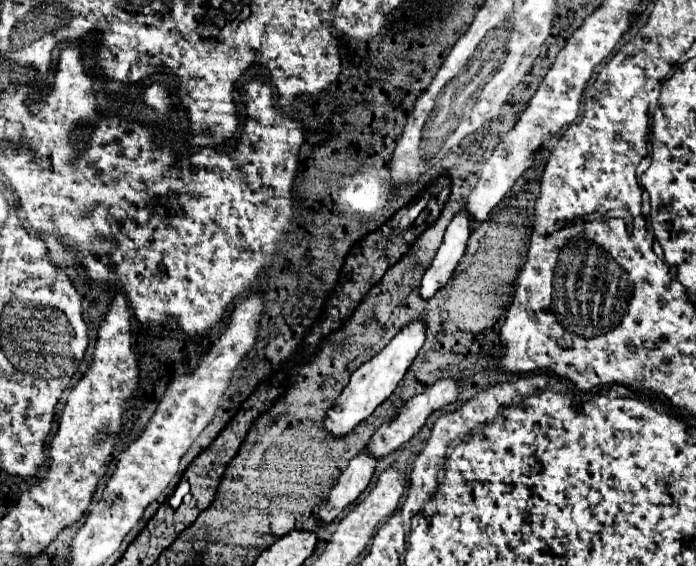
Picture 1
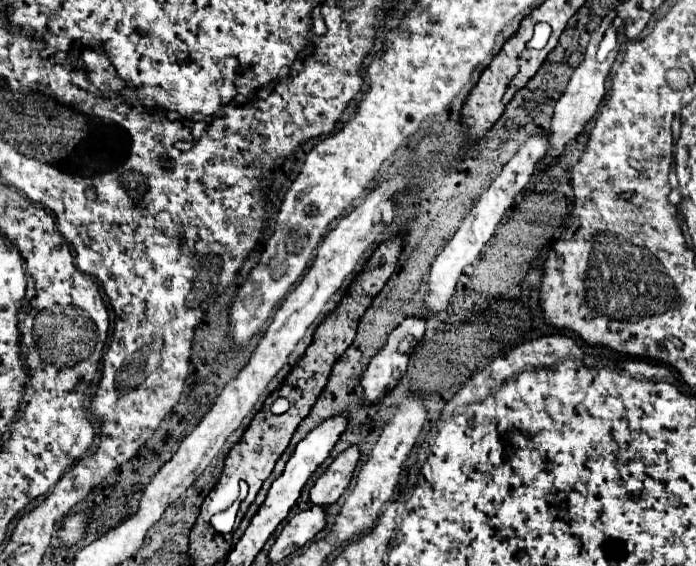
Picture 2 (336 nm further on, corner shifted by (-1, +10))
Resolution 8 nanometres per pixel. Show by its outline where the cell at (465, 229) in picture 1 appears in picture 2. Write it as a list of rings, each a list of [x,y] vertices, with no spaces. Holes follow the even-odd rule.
[[[407,316],[389,336],[387,344],[379,354],[369,362],[367,370],[361,376],[361,386],[365,398],[385,396],[395,388],[399,378],[405,374],[413,346],[425,334],[425,318]]]

